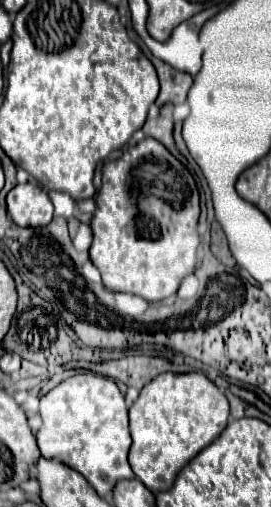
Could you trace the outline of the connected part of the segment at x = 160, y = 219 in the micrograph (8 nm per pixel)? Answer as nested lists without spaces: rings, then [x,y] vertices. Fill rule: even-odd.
[[[147,137],[137,145],[125,149],[121,159],[103,165],[103,185],[95,199],[97,211],[91,219],[91,261],[101,271],[105,287],[109,291],[141,295],[149,303],[175,295],[181,281],[195,271],[199,247],[197,221],[201,213],[201,201],[195,179],[189,169],[179,159],[175,159],[163,143]]]

